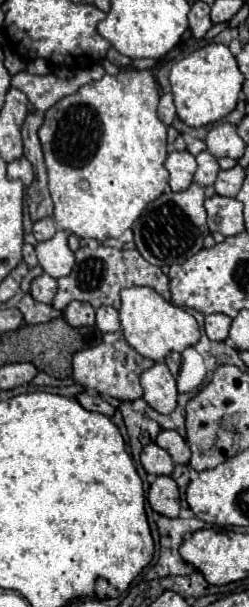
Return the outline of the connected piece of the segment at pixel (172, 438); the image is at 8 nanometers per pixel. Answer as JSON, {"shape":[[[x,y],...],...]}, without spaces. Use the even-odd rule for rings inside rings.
{"shape":[[[160,430],[158,438],[156,438],[156,444],[160,448],[164,448],[172,456],[172,460],[176,464],[188,464],[190,462],[190,448],[188,448],[186,440],[178,432],[174,432],[174,430]]]}

